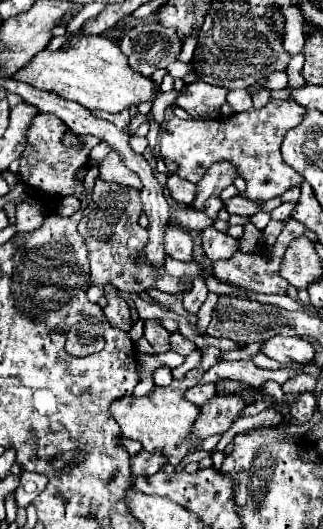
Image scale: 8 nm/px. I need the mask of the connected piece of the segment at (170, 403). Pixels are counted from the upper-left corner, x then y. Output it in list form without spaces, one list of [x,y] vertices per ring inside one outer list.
[[[204,346],[200,348],[202,358],[200,364],[192,369],[184,376],[184,380],[172,380],[170,386],[164,388],[152,388],[148,394],[144,396],[122,396],[118,400],[114,400],[110,404],[110,414],[114,416],[114,420],[120,424],[122,436],[130,438],[130,440],[138,440],[144,450],[162,450],[172,466],[178,466],[184,456],[190,452],[190,448],[200,446],[200,442],[182,442],[178,446],[180,438],[186,438],[190,434],[190,426],[194,426],[194,418],[198,418],[198,406],[194,406],[192,402],[186,402],[182,398],[182,394],[186,392],[186,388],[198,384],[198,380],[202,378],[204,372],[208,372],[214,364],[218,364],[222,360],[222,352],[214,346]]]

